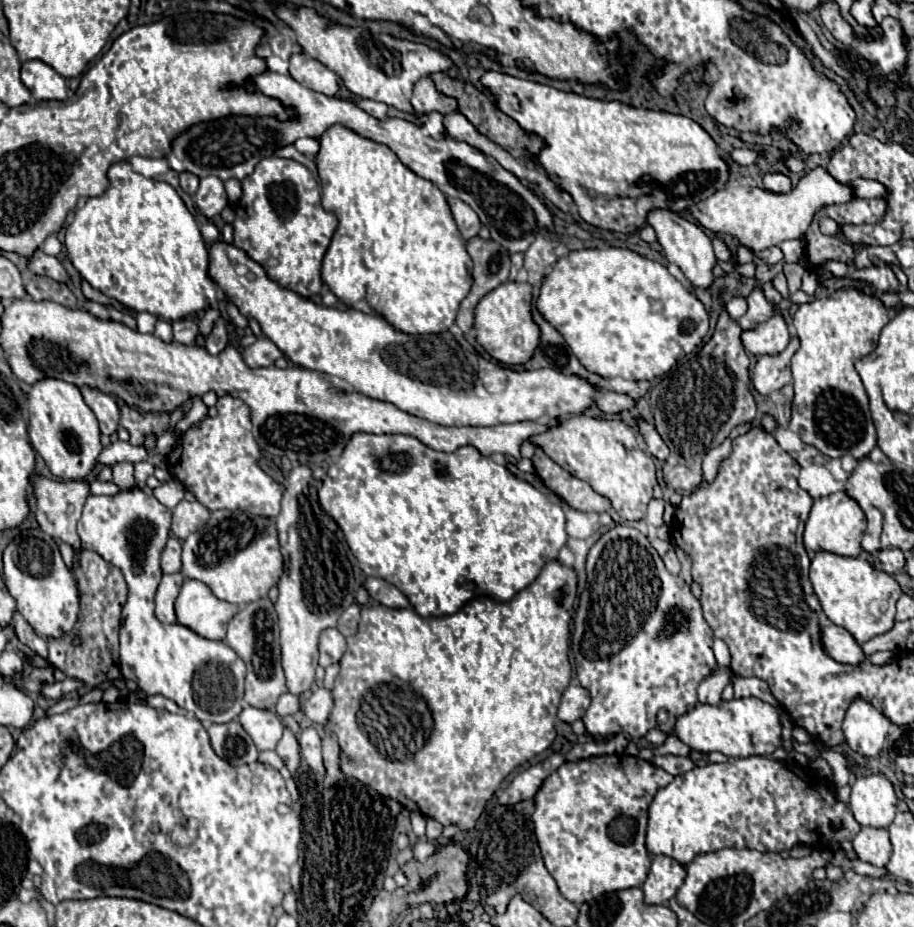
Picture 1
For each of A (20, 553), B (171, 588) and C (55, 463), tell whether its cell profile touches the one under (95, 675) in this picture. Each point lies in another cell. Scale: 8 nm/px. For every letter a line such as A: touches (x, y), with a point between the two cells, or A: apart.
A: touches (79, 609)
B: apart
C: apart

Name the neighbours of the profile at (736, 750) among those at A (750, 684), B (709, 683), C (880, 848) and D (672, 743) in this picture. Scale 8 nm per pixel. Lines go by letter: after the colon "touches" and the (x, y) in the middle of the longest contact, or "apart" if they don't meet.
A: touches (760, 700)
B: touches (708, 703)
C: apart
D: touches (681, 741)

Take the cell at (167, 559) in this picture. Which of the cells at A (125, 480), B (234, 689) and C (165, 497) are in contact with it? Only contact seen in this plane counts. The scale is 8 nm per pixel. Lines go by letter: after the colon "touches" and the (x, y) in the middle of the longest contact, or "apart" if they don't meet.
A: apart
B: touches (160, 555)
C: apart

